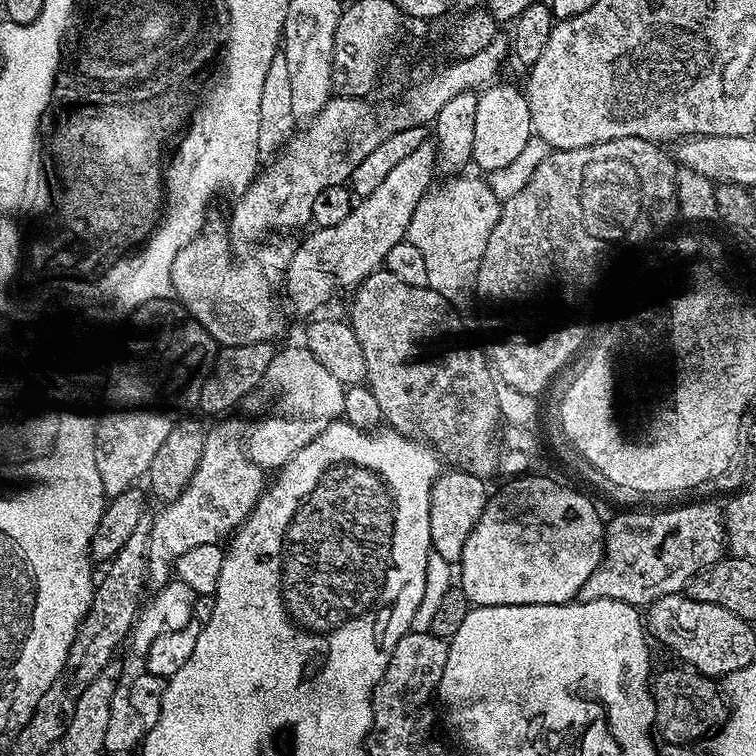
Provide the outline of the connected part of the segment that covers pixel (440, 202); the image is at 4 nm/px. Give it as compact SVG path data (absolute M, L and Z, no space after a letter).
M479 175L459 176L445 179L448 181L441 188L435 187L420 199L414 218L410 218L406 237L418 246L426 261L428 287L453 302L466 299L473 291L480 259L502 207L502 201L496 197L487 179Z

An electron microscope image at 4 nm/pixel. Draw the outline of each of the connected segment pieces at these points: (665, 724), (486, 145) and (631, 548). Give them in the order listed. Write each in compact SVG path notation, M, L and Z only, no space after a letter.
M683 662L677 663L675 665L677 668L664 668L661 670L660 673L655 673L654 679L651 681L650 687L652 689L652 701L656 704L656 723L654 725L655 731L658 733L660 732L660 736L662 739L664 739L663 743L665 745L669 744L682 744L687 745L689 742L696 742L692 740L700 740L703 738L704 735L715 733L717 729L720 728L720 726L724 723L726 719L729 717L729 705L726 703L726 696L723 691L718 687L717 681L713 679L713 677L710 676L704 676L702 673L700 673L697 668L692 667L691 664L685 664Z
M493 83L479 93L478 114L474 126L474 146L470 153L476 159L479 171L489 174L514 162L534 133L527 95L508 84Z
M684 502L679 506L669 506L665 512L617 511L620 513L612 521L609 519L604 529L604 557L600 559L598 570L590 574L586 586L582 586L579 599L617 600L647 606L663 596L683 593L703 568L709 568L726 556L726 533L721 509L702 503L706 502Z

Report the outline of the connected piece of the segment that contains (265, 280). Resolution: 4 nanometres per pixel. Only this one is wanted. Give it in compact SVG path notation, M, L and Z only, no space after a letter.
M208 226L197 231L192 241L176 255L170 273L175 299L191 319L197 320L212 335L217 345L233 348L243 344L267 344L275 341L275 336L283 330L284 316L276 295L281 295L284 287L294 244L288 240L268 243L261 243L253 256L235 264L228 232L223 227Z

